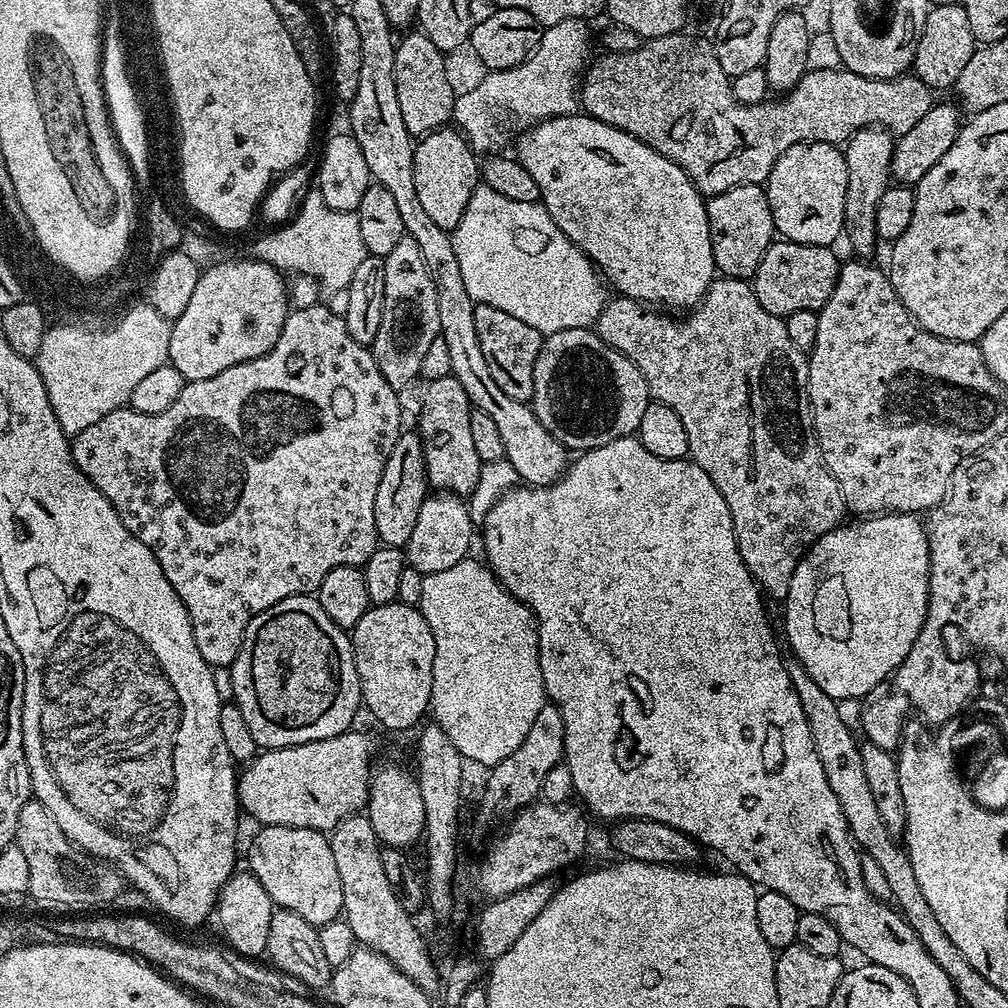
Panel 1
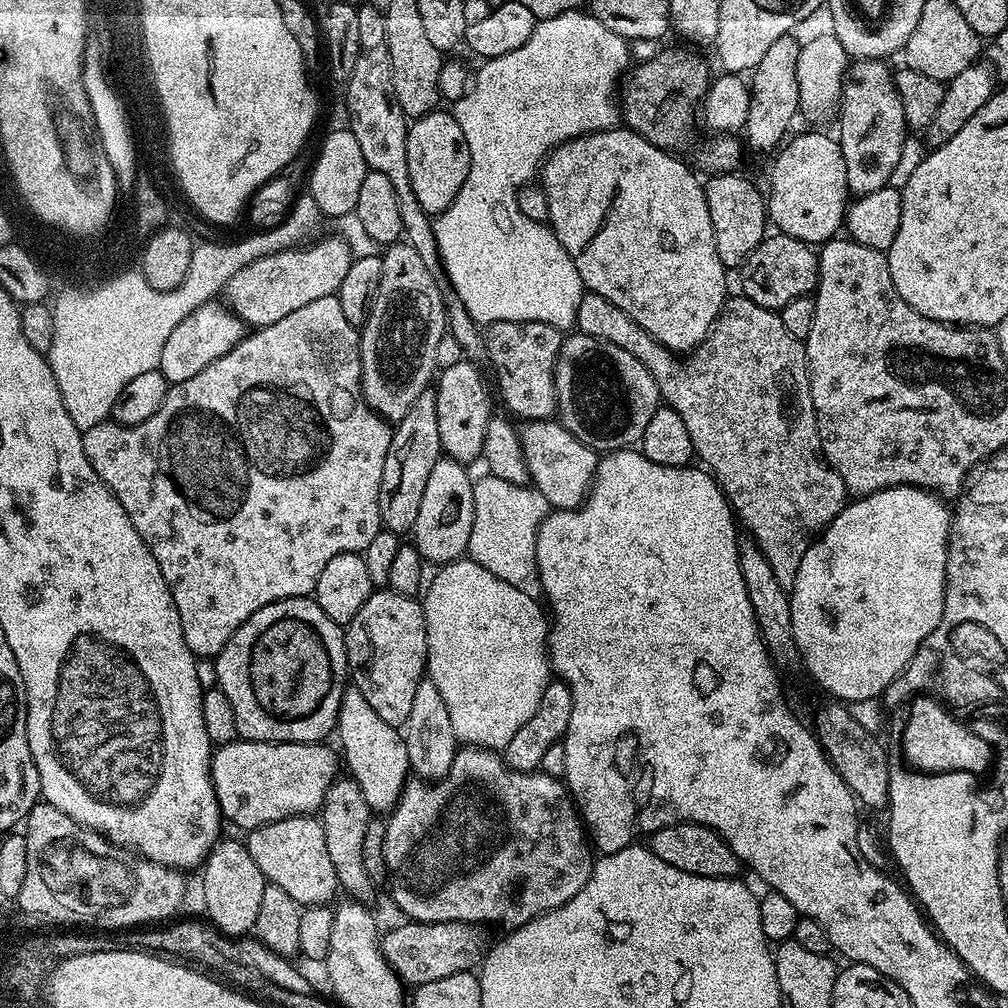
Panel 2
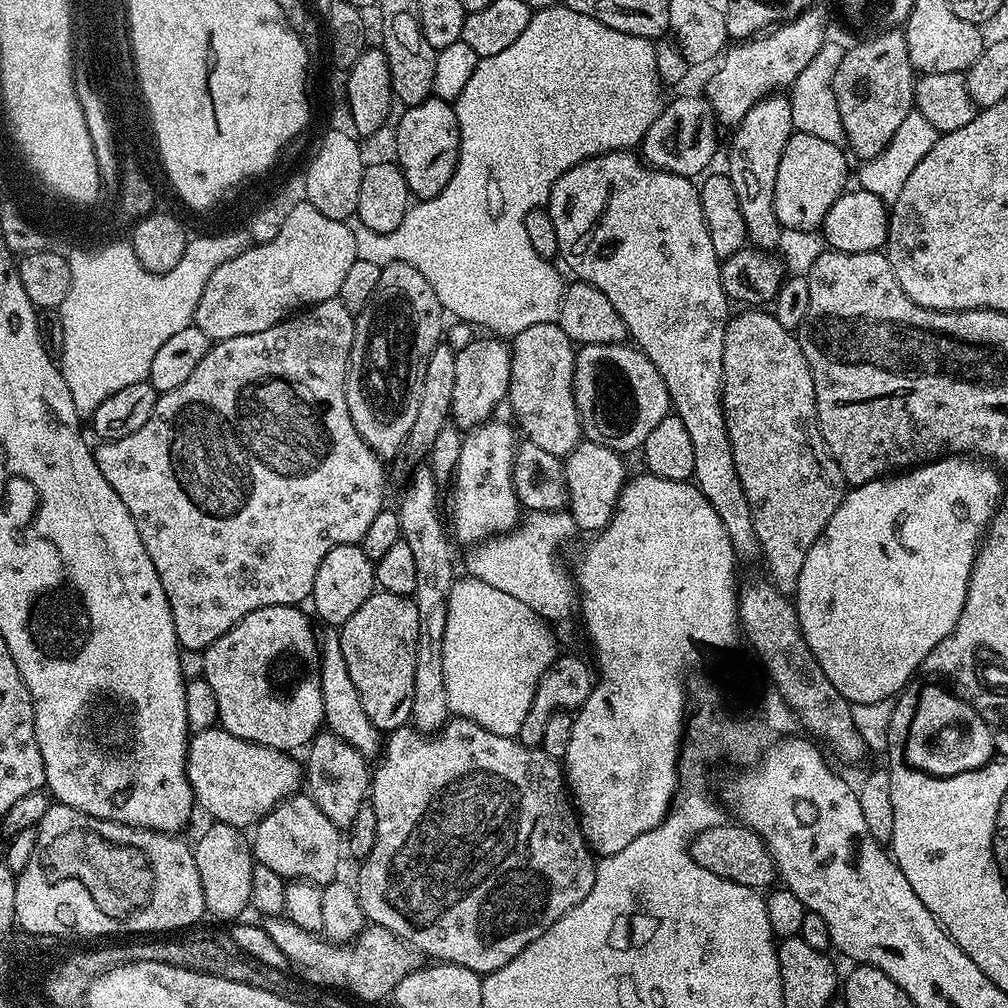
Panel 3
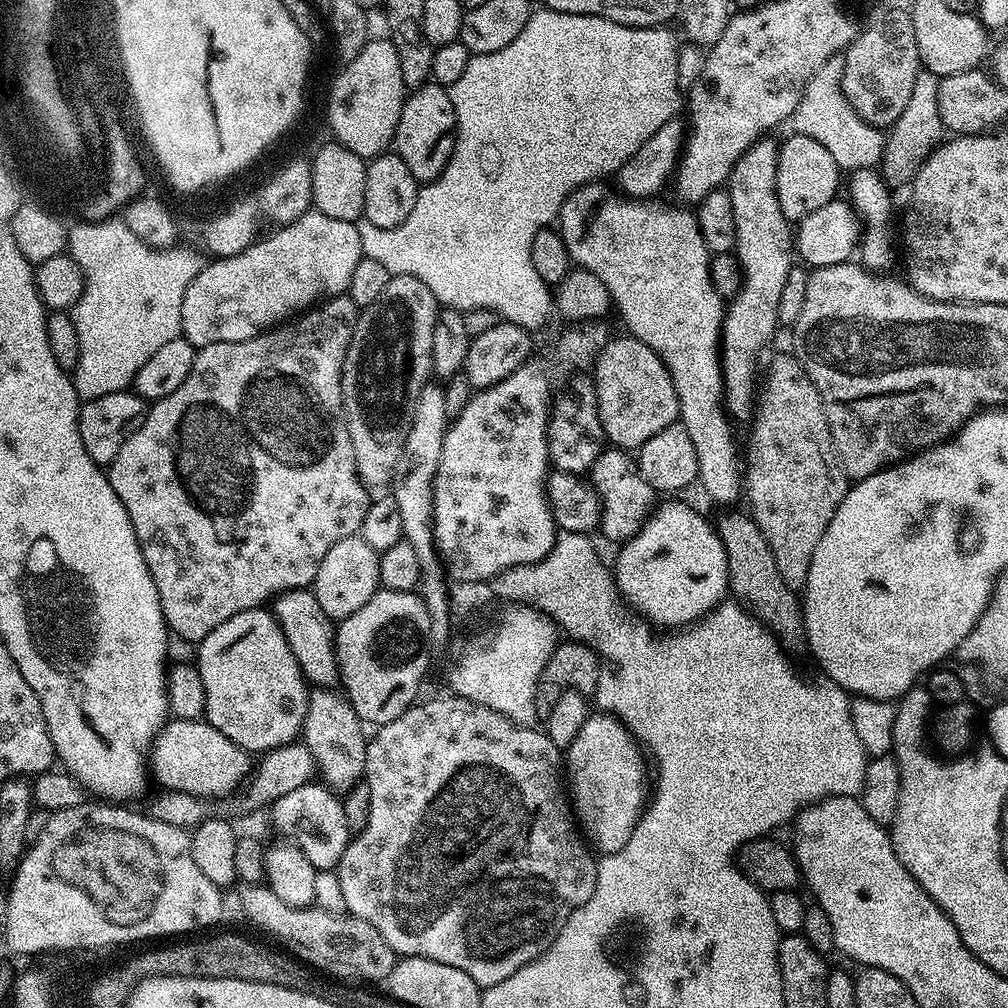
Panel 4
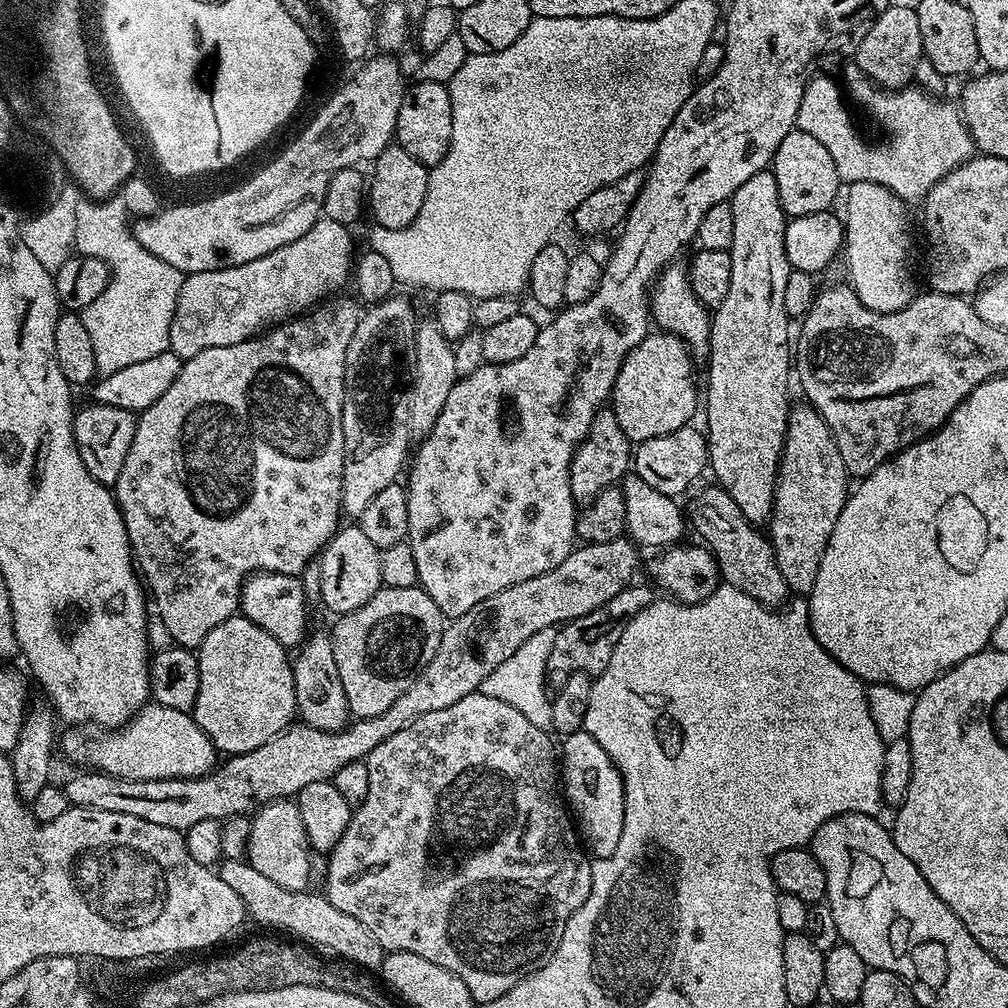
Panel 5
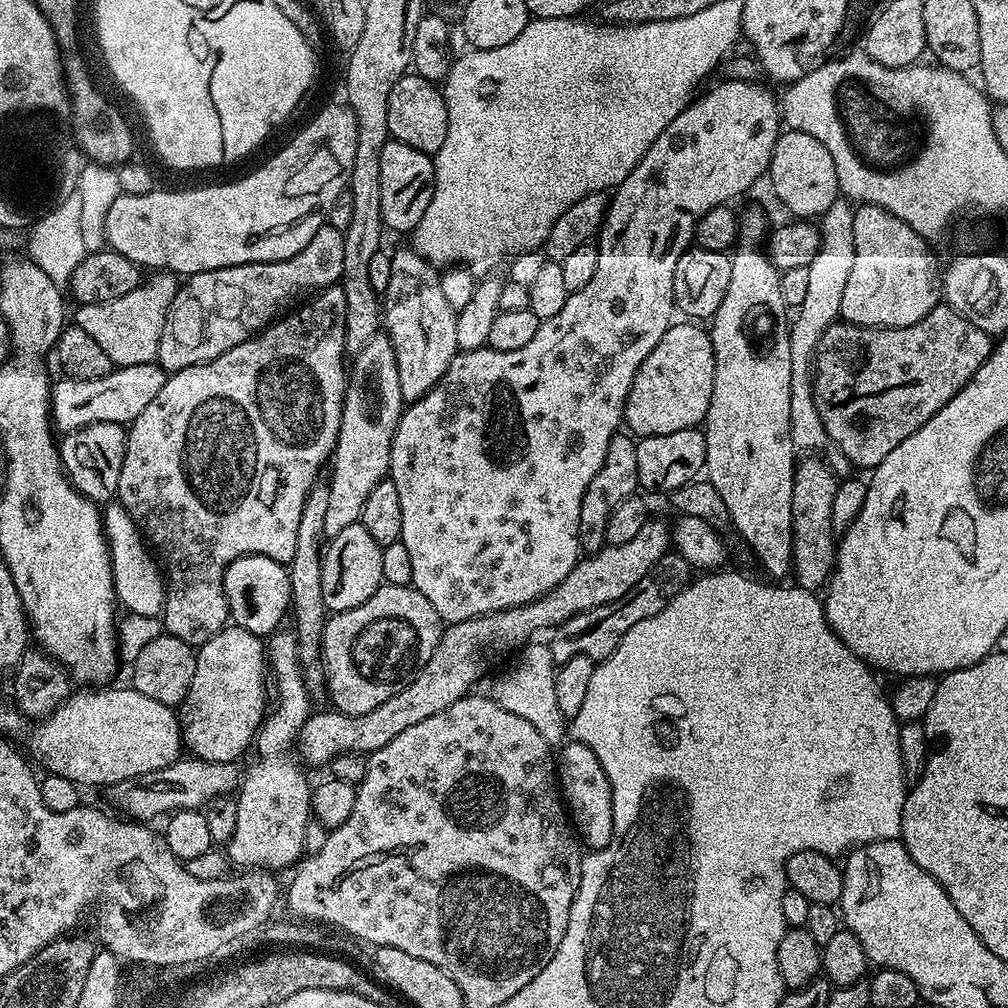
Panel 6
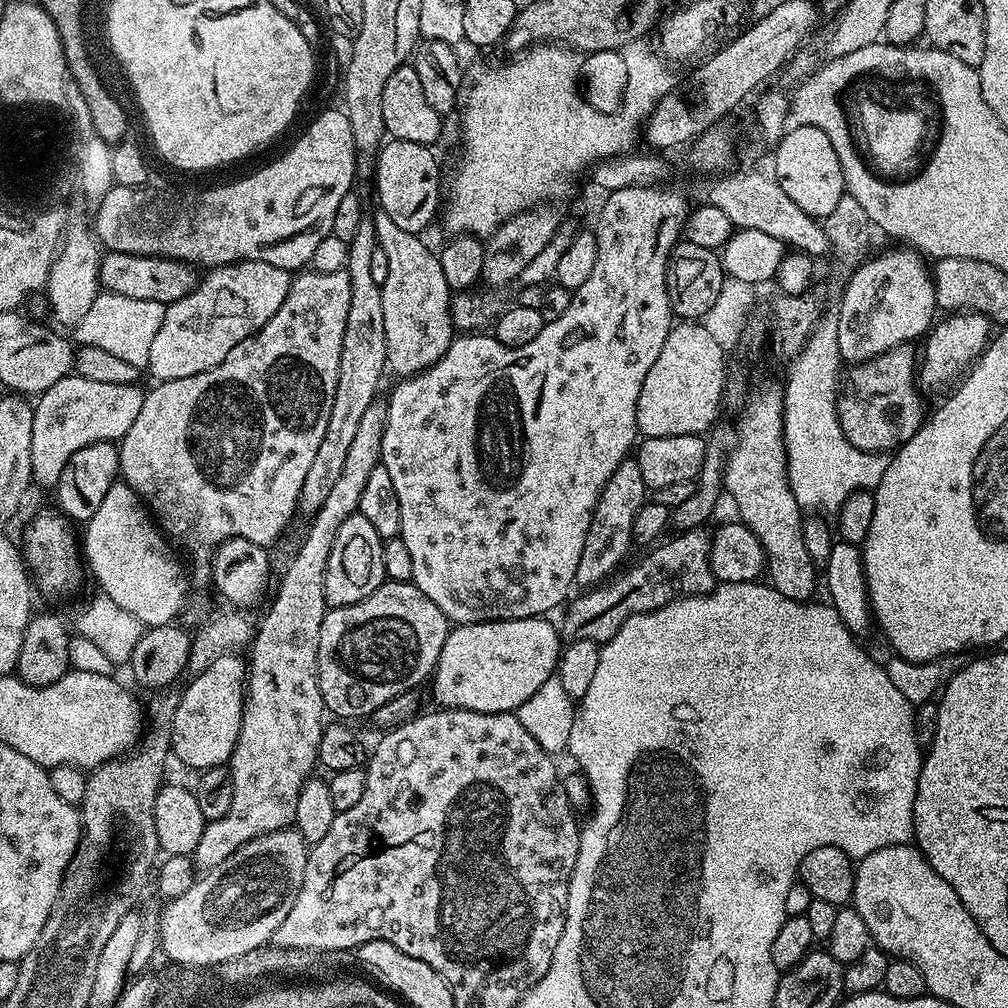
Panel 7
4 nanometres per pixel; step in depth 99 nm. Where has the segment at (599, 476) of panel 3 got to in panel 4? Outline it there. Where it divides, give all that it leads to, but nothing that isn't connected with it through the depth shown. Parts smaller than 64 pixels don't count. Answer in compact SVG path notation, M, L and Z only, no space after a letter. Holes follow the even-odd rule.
M615 446L605 447L594 462L590 485L600 498L599 531L604 531L605 538L616 540L615 542L630 539L644 525L658 500L658 494L650 486L650 482L642 478L635 459L627 451Z

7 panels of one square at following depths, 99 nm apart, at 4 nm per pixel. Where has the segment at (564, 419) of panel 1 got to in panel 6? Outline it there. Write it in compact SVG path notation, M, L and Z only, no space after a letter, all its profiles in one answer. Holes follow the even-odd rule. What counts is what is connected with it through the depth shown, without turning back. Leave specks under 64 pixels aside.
M674 322L658 338L658 346L650 350L646 362L636 372L634 382L630 386L630 394L624 403L623 423L628 424L627 431L633 437L657 436L658 434L674 434L674 430L686 430L703 425L708 407L710 406L710 394L714 390L714 346L711 335L704 332L699 323Z

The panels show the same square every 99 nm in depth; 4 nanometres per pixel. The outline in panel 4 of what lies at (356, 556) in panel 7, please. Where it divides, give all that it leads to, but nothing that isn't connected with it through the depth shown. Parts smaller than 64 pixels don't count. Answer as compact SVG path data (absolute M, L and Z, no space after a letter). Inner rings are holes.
M359 534L342 538L342 542L334 542L334 546L330 546L326 558L322 558L322 566L318 566L316 580L310 588L316 593L318 606L326 610L333 622L350 618L354 610L362 610L362 606L370 602L370 598L380 588L379 561L377 552L366 546Z

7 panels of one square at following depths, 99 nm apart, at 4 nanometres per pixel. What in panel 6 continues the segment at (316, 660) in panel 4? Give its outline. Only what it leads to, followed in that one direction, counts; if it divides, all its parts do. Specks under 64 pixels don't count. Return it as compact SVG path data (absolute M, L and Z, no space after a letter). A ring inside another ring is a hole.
M262 554L234 558L234 562L226 566L224 593L231 623L242 630L250 630L250 634L261 638L267 638L277 631L292 607L292 591L287 567L279 564L274 558L266 558Z

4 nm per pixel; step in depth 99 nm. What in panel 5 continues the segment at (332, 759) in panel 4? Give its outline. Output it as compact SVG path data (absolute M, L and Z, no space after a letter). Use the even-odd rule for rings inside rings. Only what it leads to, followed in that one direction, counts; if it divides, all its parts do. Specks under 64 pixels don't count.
M309 631L292 660L292 673L294 674L296 711L303 723L327 732L341 732L348 727L350 713L346 702L346 690L342 690L338 662L334 662L332 637L327 631Z

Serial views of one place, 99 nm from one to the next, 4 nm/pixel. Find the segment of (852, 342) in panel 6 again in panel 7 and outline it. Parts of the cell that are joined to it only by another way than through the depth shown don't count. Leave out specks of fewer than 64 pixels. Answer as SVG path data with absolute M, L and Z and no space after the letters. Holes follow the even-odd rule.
M911 343L898 344L873 360L849 367L847 372L848 381L845 384L843 381L842 394L836 398L836 417L842 426L842 434L858 450L887 453L899 448L903 441L909 440L920 429L926 419L926 411L918 391L918 352Z

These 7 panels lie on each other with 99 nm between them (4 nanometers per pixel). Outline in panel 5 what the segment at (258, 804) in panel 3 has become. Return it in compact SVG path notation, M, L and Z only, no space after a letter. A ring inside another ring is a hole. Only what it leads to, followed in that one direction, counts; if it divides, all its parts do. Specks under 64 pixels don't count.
M149 702L128 721L127 724L100 734L97 740L84 740L80 744L80 736L76 730L63 733L64 752L70 759L85 760L89 769L103 772L106 775L117 776L120 779L148 780L148 779L194 779L204 776L218 764L218 753L210 742L208 735L198 726L198 722L189 713L182 710L170 710L170 706L162 706Z

